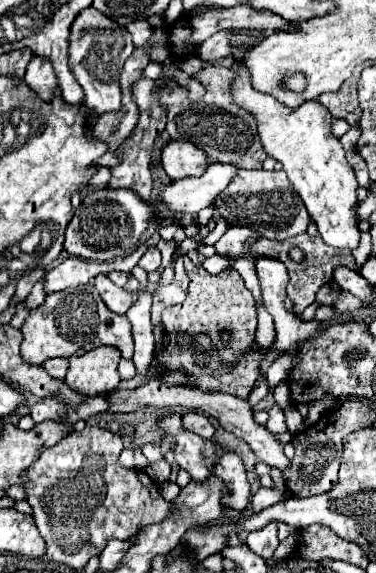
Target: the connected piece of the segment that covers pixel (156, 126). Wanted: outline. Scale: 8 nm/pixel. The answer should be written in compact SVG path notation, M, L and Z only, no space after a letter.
M136 80L132 84L132 100L136 100L136 106L140 110L140 120L134 128L134 132L120 144L118 156L120 164L110 168L110 180L108 188L130 188L134 190L146 204L152 204L152 174L150 174L150 154L154 148L154 140L164 132L166 126L166 112L158 106L158 98L152 98L156 94L154 80Z

